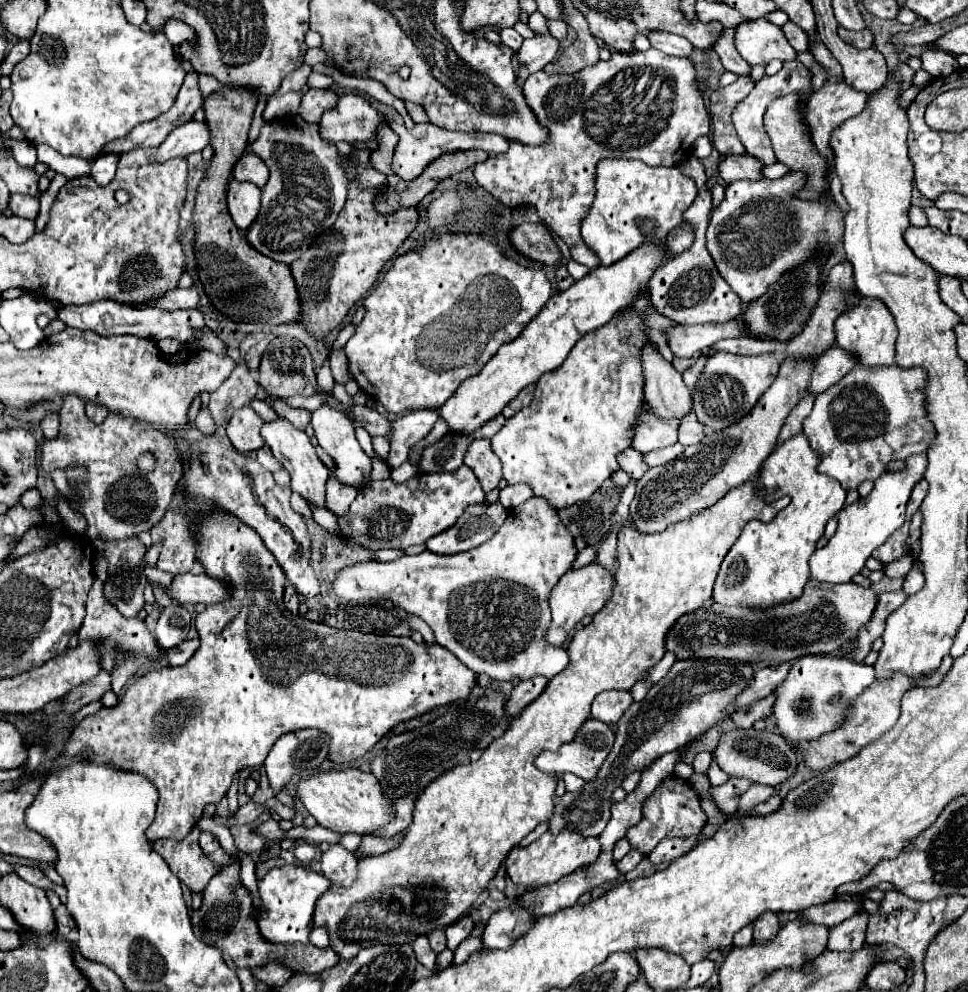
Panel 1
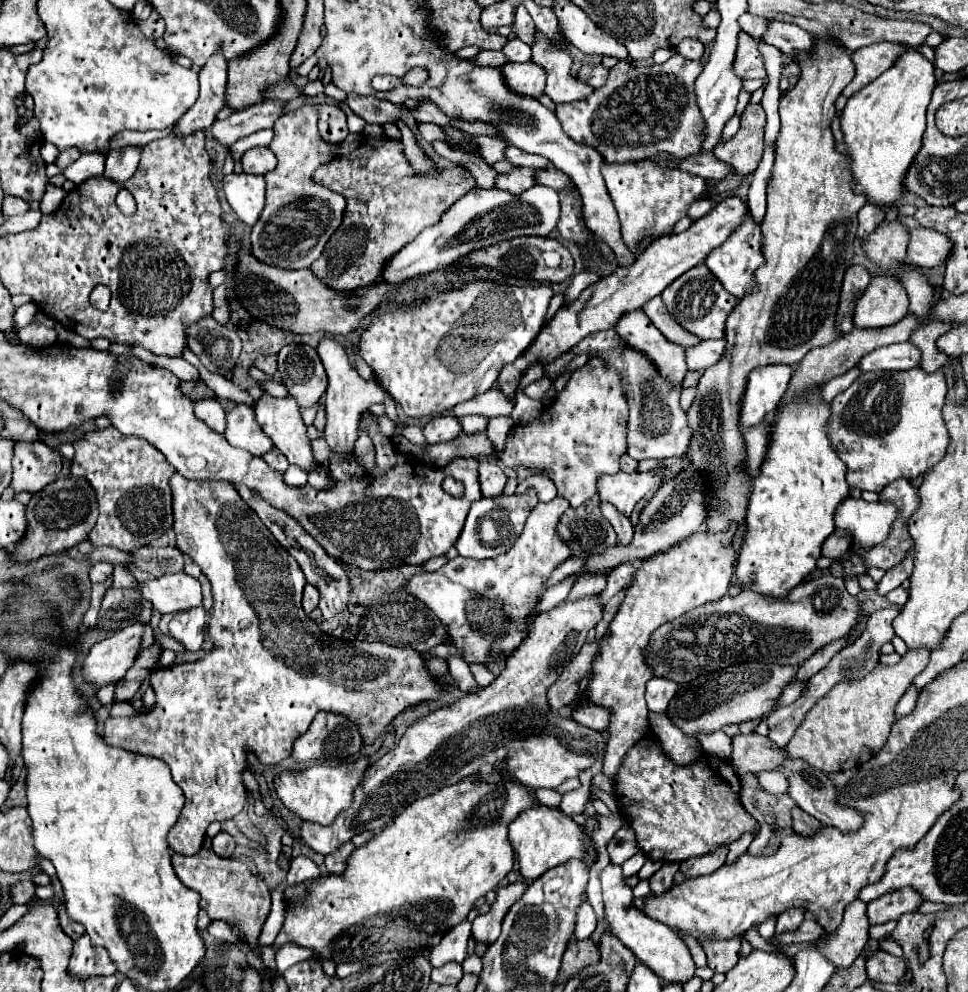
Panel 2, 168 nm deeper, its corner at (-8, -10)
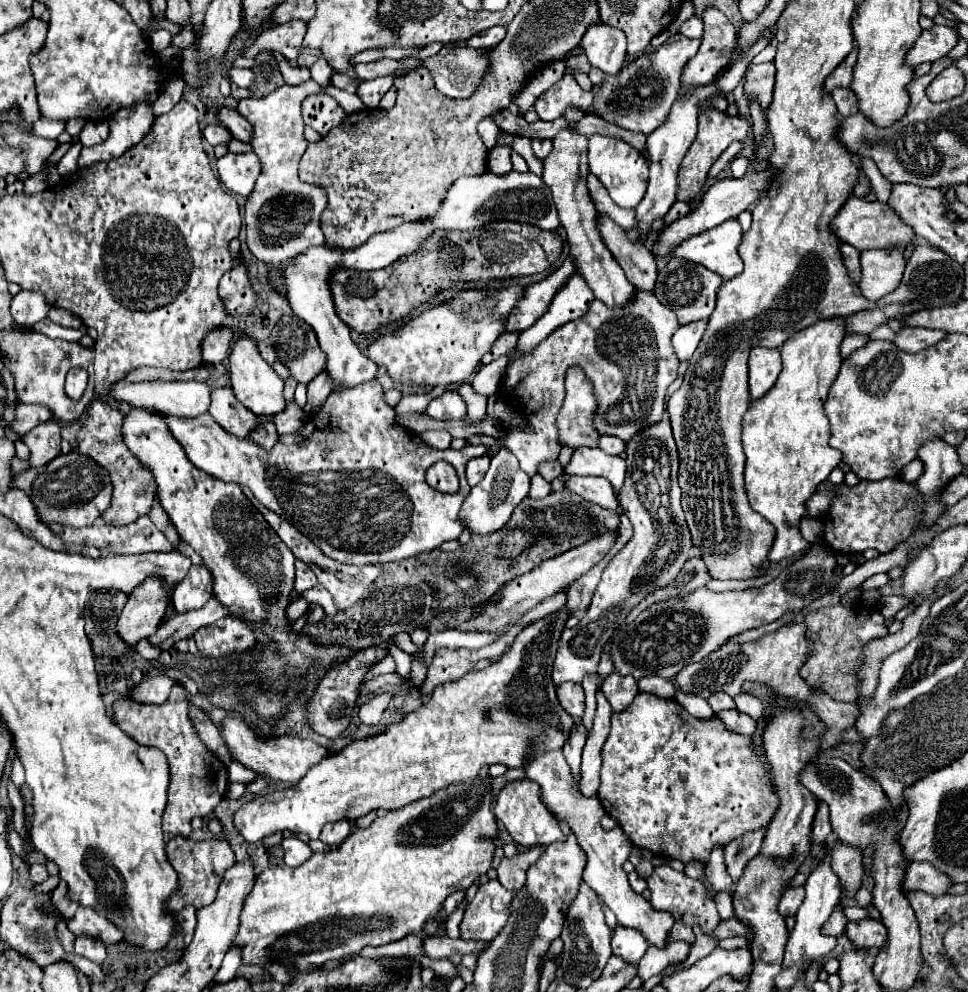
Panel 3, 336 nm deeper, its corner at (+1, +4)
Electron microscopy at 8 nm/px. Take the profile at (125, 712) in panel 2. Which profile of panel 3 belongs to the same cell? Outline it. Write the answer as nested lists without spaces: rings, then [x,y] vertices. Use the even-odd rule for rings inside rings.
[[[154,677],[154,679],[144,679],[140,685],[132,687],[130,697],[140,701],[140,703],[164,703],[170,695],[170,689],[174,687],[174,679],[170,677]]]

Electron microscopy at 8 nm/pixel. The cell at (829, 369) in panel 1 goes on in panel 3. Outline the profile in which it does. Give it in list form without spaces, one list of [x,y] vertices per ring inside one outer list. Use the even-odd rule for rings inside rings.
[[[904,327],[898,331],[898,337],[894,343],[908,353],[918,353],[938,341],[942,341],[948,333],[942,333],[942,329],[922,329],[922,327]]]

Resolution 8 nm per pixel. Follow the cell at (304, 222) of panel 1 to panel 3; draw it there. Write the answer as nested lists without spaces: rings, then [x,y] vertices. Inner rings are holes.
[[[312,79],[298,87],[282,85],[264,99],[240,99],[236,107],[238,113],[254,125],[254,137],[250,143],[262,161],[262,173],[246,201],[246,243],[250,253],[268,267],[280,267],[306,247],[324,245],[326,241],[320,231],[320,215],[328,201],[326,193],[324,189],[306,185],[298,179],[298,161],[308,145],[302,135],[304,121],[300,115],[300,103],[304,97],[316,93],[327,93],[334,97],[347,115],[365,108],[356,93],[348,93],[334,86],[322,89]]]

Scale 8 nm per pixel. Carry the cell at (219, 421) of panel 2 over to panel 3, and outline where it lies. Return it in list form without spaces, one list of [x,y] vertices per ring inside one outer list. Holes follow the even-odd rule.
[[[118,381],[114,389],[110,389],[112,399],[116,401],[126,401],[130,405],[146,405],[150,409],[162,411],[166,415],[176,415],[182,419],[192,419],[208,411],[210,405],[210,387],[200,381],[146,381],[146,383],[128,383],[128,381]]]

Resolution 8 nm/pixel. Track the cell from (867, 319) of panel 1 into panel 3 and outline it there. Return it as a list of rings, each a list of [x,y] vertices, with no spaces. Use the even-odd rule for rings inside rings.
[[[866,249],[860,253],[860,261],[862,279],[858,285],[866,299],[878,301],[900,285],[906,267],[902,249]]]

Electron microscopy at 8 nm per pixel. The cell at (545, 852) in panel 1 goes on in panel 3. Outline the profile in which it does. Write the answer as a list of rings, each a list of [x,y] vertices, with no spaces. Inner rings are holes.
[[[518,779],[518,781],[508,781],[502,791],[498,793],[494,815],[498,821],[504,823],[508,833],[516,843],[522,847],[534,847],[534,845],[550,845],[554,841],[564,841],[566,835],[560,829],[558,819],[544,807],[540,799],[540,787],[530,781],[530,779]]]

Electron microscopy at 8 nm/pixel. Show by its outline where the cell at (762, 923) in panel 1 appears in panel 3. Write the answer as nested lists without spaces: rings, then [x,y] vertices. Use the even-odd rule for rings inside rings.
[[[790,887],[790,889],[784,893],[784,897],[782,897],[780,905],[778,905],[778,911],[780,911],[782,915],[786,915],[786,917],[788,917],[788,915],[794,915],[794,913],[798,911],[802,899],[804,899],[804,887]]]

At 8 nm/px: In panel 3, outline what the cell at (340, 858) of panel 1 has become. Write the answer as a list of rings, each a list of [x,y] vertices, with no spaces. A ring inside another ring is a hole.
[[[334,821],[334,823],[330,823],[330,825],[326,825],[326,827],[322,829],[320,841],[336,847],[336,845],[340,845],[348,835],[350,835],[350,825],[348,825],[348,821],[338,821],[338,823]]]

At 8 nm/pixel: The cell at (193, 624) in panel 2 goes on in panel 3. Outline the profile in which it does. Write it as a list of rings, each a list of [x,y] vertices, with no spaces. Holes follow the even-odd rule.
[[[192,565],[188,575],[182,579],[182,585],[178,585],[172,593],[172,605],[176,613],[188,613],[204,607],[214,593],[212,585],[212,575],[206,565]]]

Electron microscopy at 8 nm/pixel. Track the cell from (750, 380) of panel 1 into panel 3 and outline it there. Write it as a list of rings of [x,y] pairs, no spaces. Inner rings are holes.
[[[752,347],[750,349],[750,397],[760,399],[772,389],[782,371],[778,349]]]

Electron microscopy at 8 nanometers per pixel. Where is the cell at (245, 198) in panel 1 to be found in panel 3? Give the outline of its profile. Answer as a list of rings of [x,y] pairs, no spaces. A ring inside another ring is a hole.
[[[226,153],[218,159],[218,173],[224,187],[244,197],[252,193],[260,167],[256,153]]]

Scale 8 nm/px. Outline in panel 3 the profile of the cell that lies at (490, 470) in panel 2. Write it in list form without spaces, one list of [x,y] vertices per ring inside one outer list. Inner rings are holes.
[[[484,455],[484,457],[476,457],[468,463],[466,467],[466,479],[468,479],[468,485],[474,487],[478,485],[478,481],[482,481],[482,477],[486,475],[486,469],[490,465],[490,457]]]

